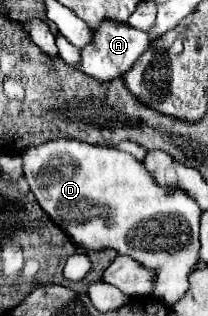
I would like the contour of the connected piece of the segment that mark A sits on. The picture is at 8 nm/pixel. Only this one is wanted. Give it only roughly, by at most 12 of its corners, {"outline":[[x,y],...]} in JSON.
{"outline":[[105,20],[81,48],[81,70],[109,82],[151,44],[149,32]]}

